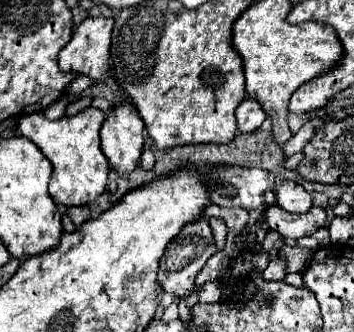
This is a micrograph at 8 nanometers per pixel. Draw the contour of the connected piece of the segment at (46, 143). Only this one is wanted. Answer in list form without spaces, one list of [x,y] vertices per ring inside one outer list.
[[[93,106],[75,116],[65,116],[59,120],[49,120],[43,112],[25,114],[19,118],[19,132],[33,140],[53,164],[49,194],[59,206],[85,206],[103,194],[109,174],[109,162],[99,144],[103,120],[105,114]]]

